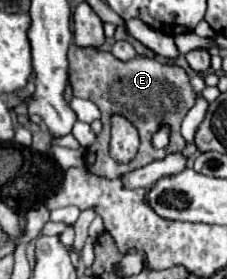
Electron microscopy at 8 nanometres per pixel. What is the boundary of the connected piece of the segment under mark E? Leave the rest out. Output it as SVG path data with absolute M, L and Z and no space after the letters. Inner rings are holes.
M73 45L69 49L69 83L73 85L73 97L91 99L101 109L101 121L105 125L105 139L95 139L93 147L89 147L89 157L85 157L87 169L93 175L115 179L127 171L145 167L151 161L165 159L169 153L179 153L185 149L185 141L179 133L181 121L187 115L187 111L195 105L197 93L191 87L191 79L185 73L183 67L175 63L161 63L157 59L141 57L137 55L131 61L119 61L109 51L99 51L93 47L77 47ZM123 115L129 119L137 131L139 131L139 151L129 163L115 163L109 155L109 135L111 135L111 117ZM161 125L169 125L169 145L165 149L155 149L151 145L153 135Z

